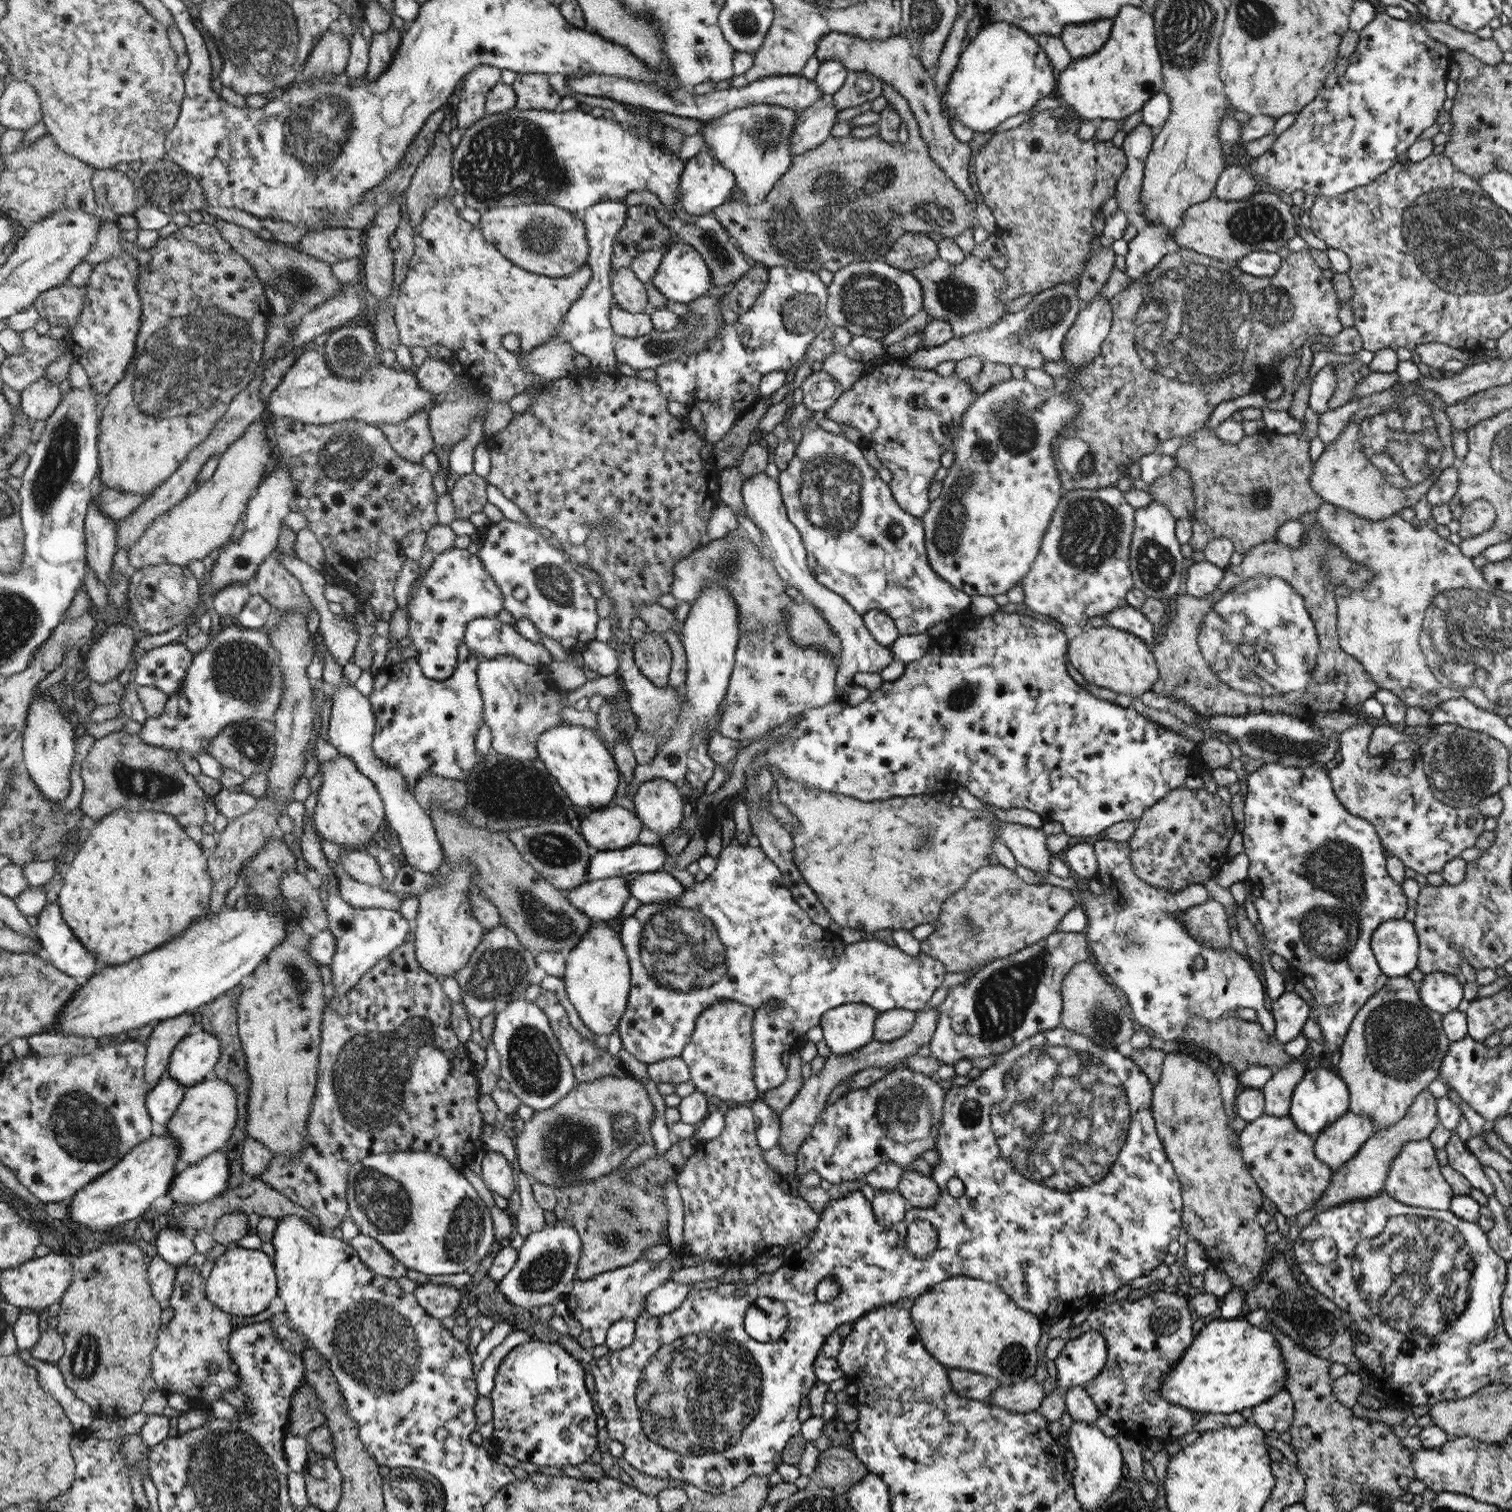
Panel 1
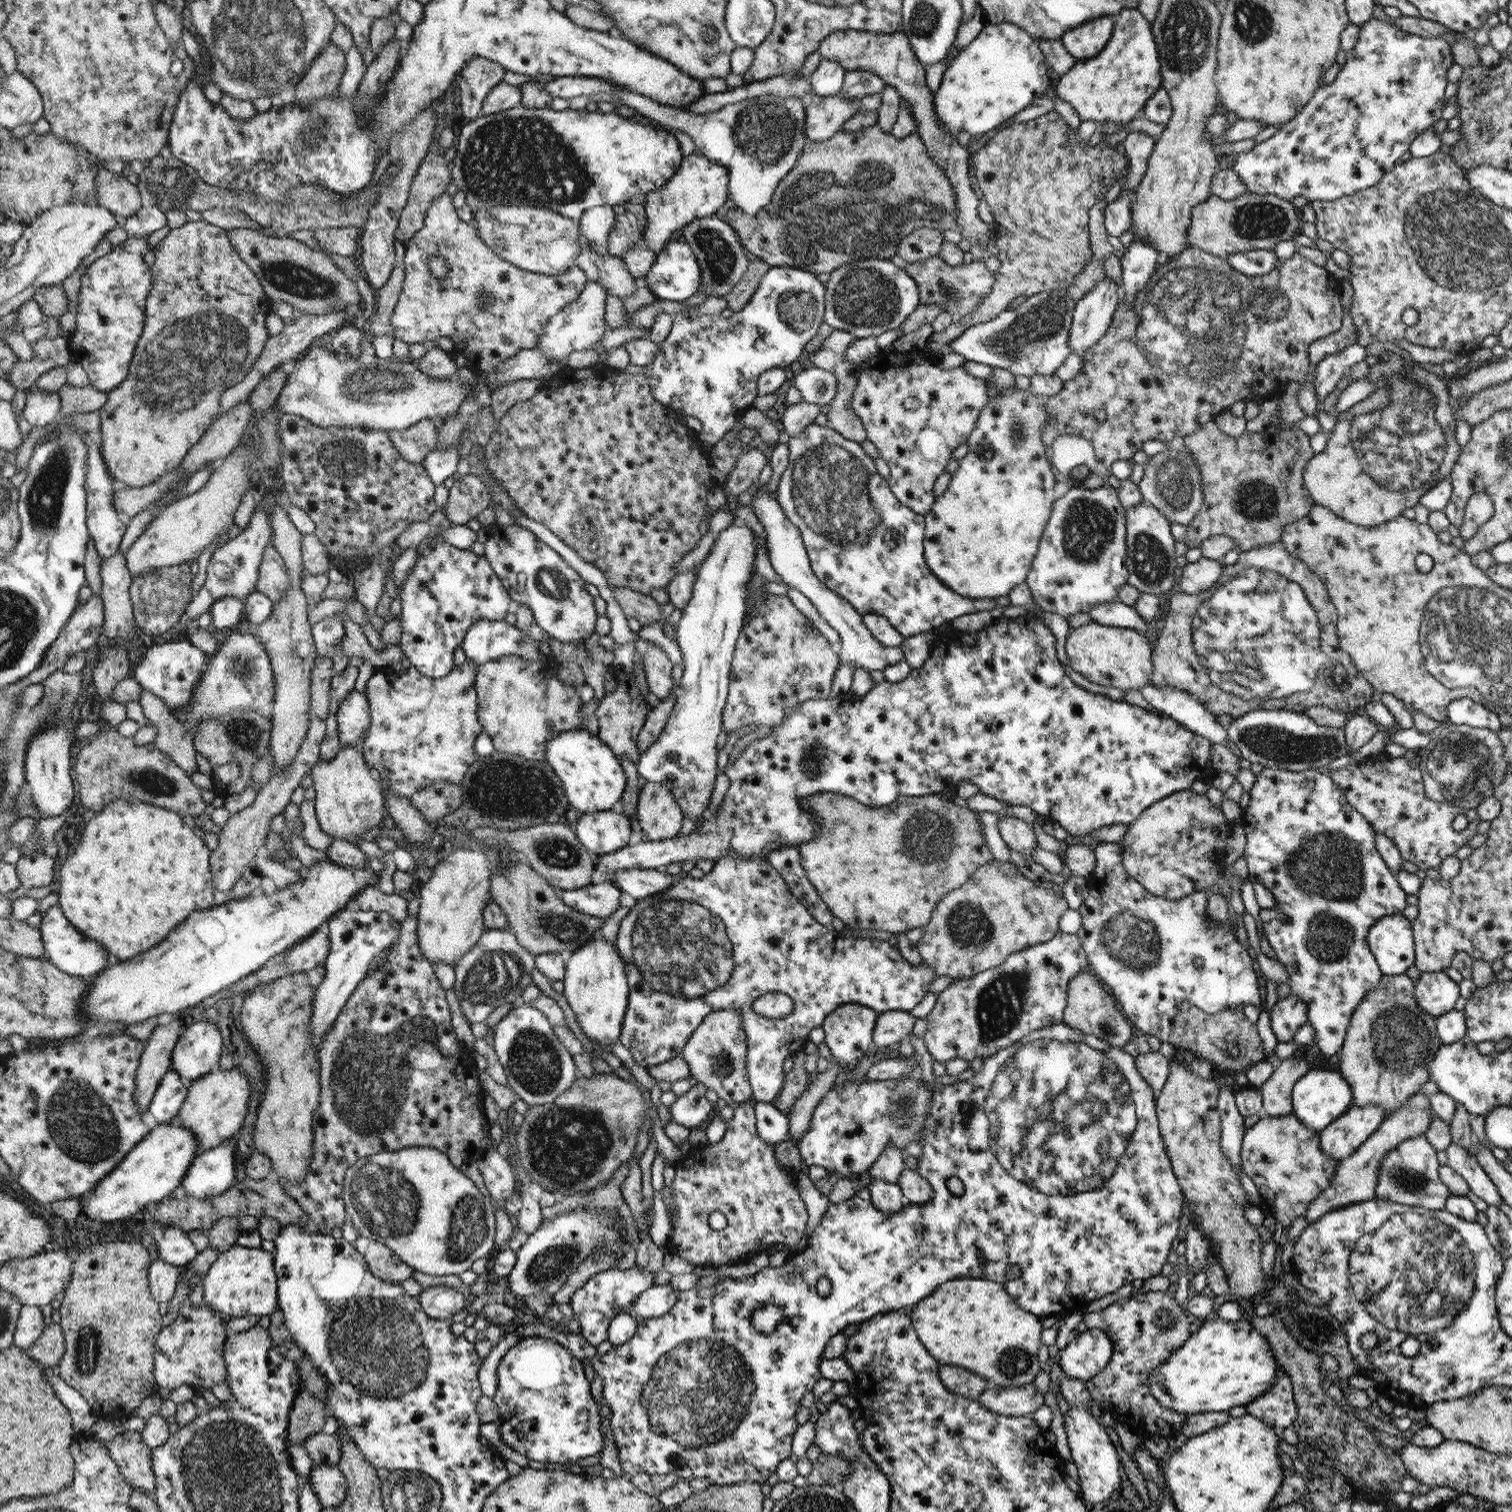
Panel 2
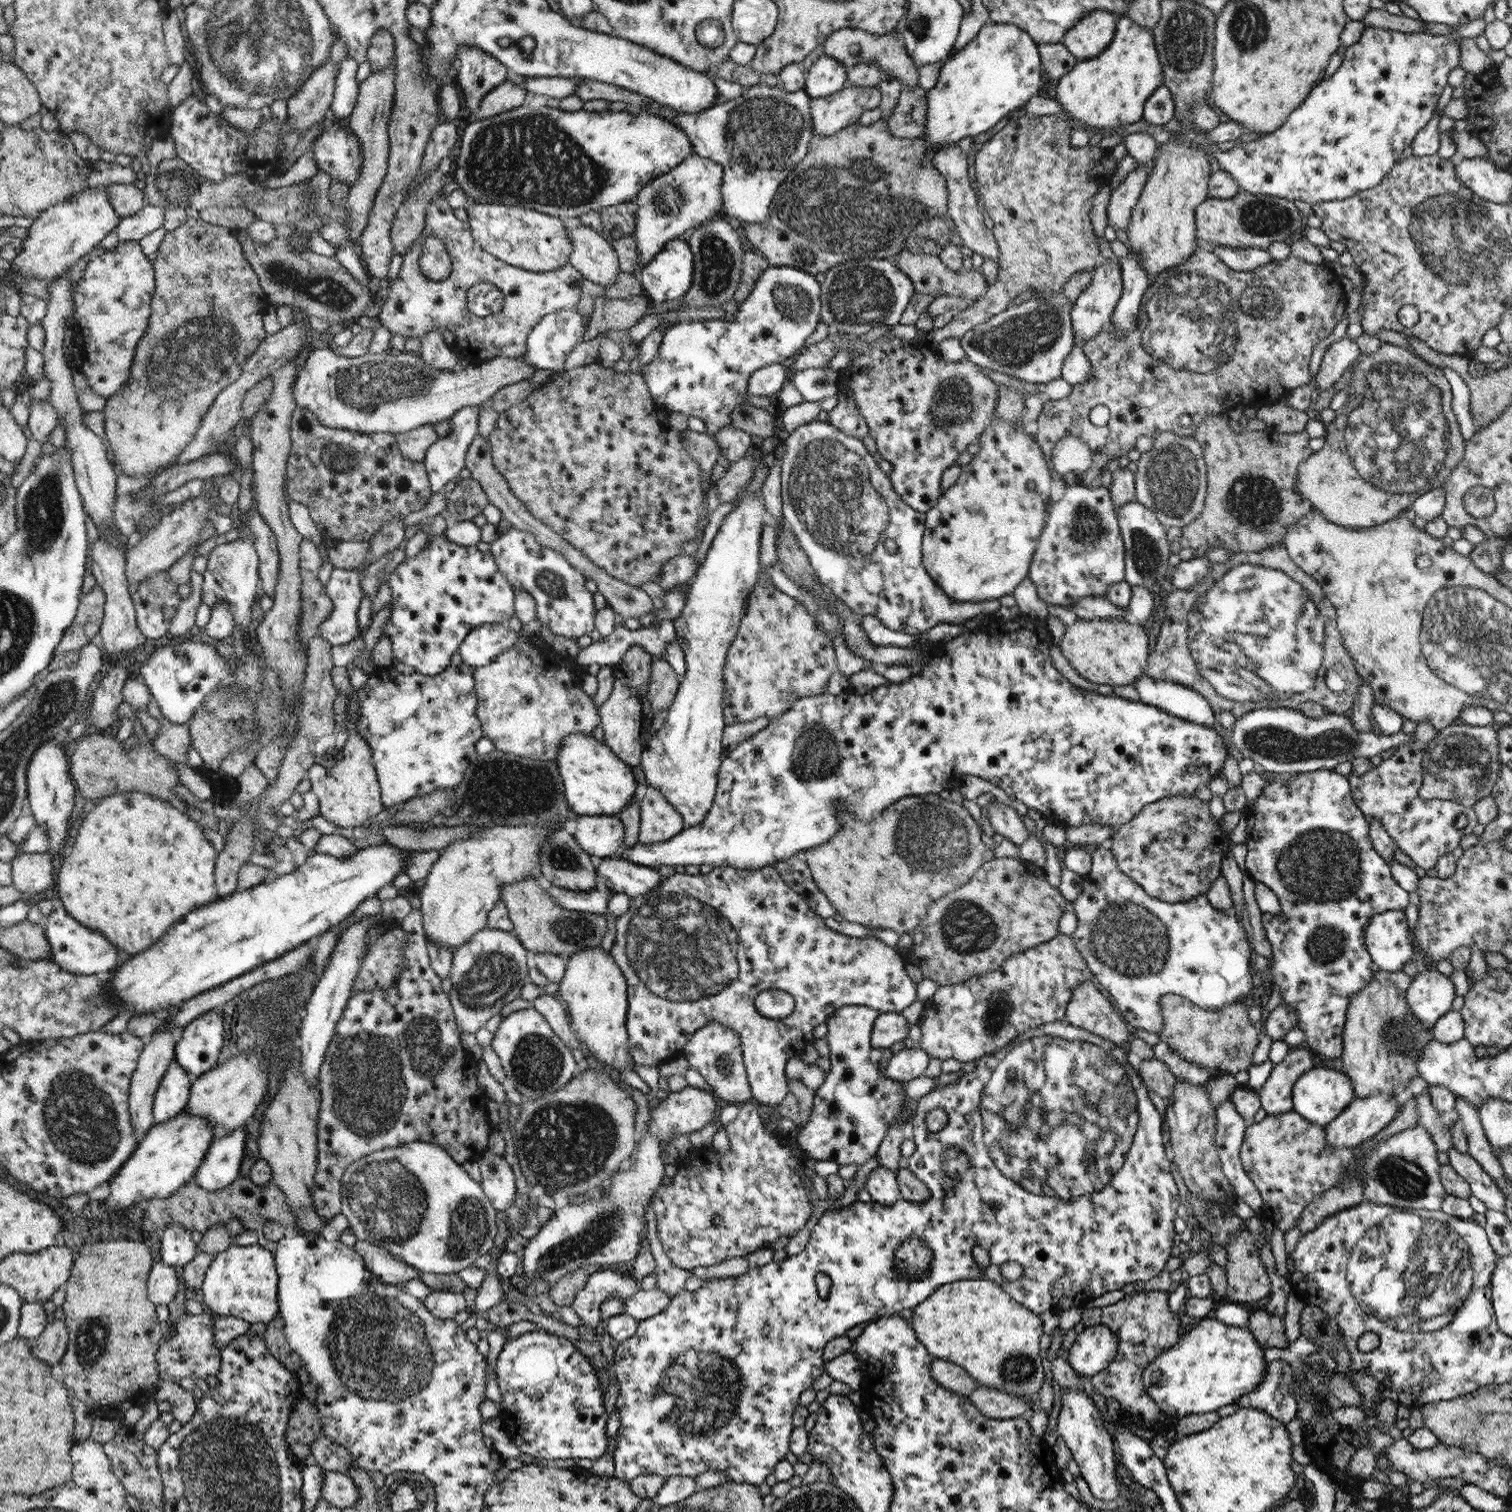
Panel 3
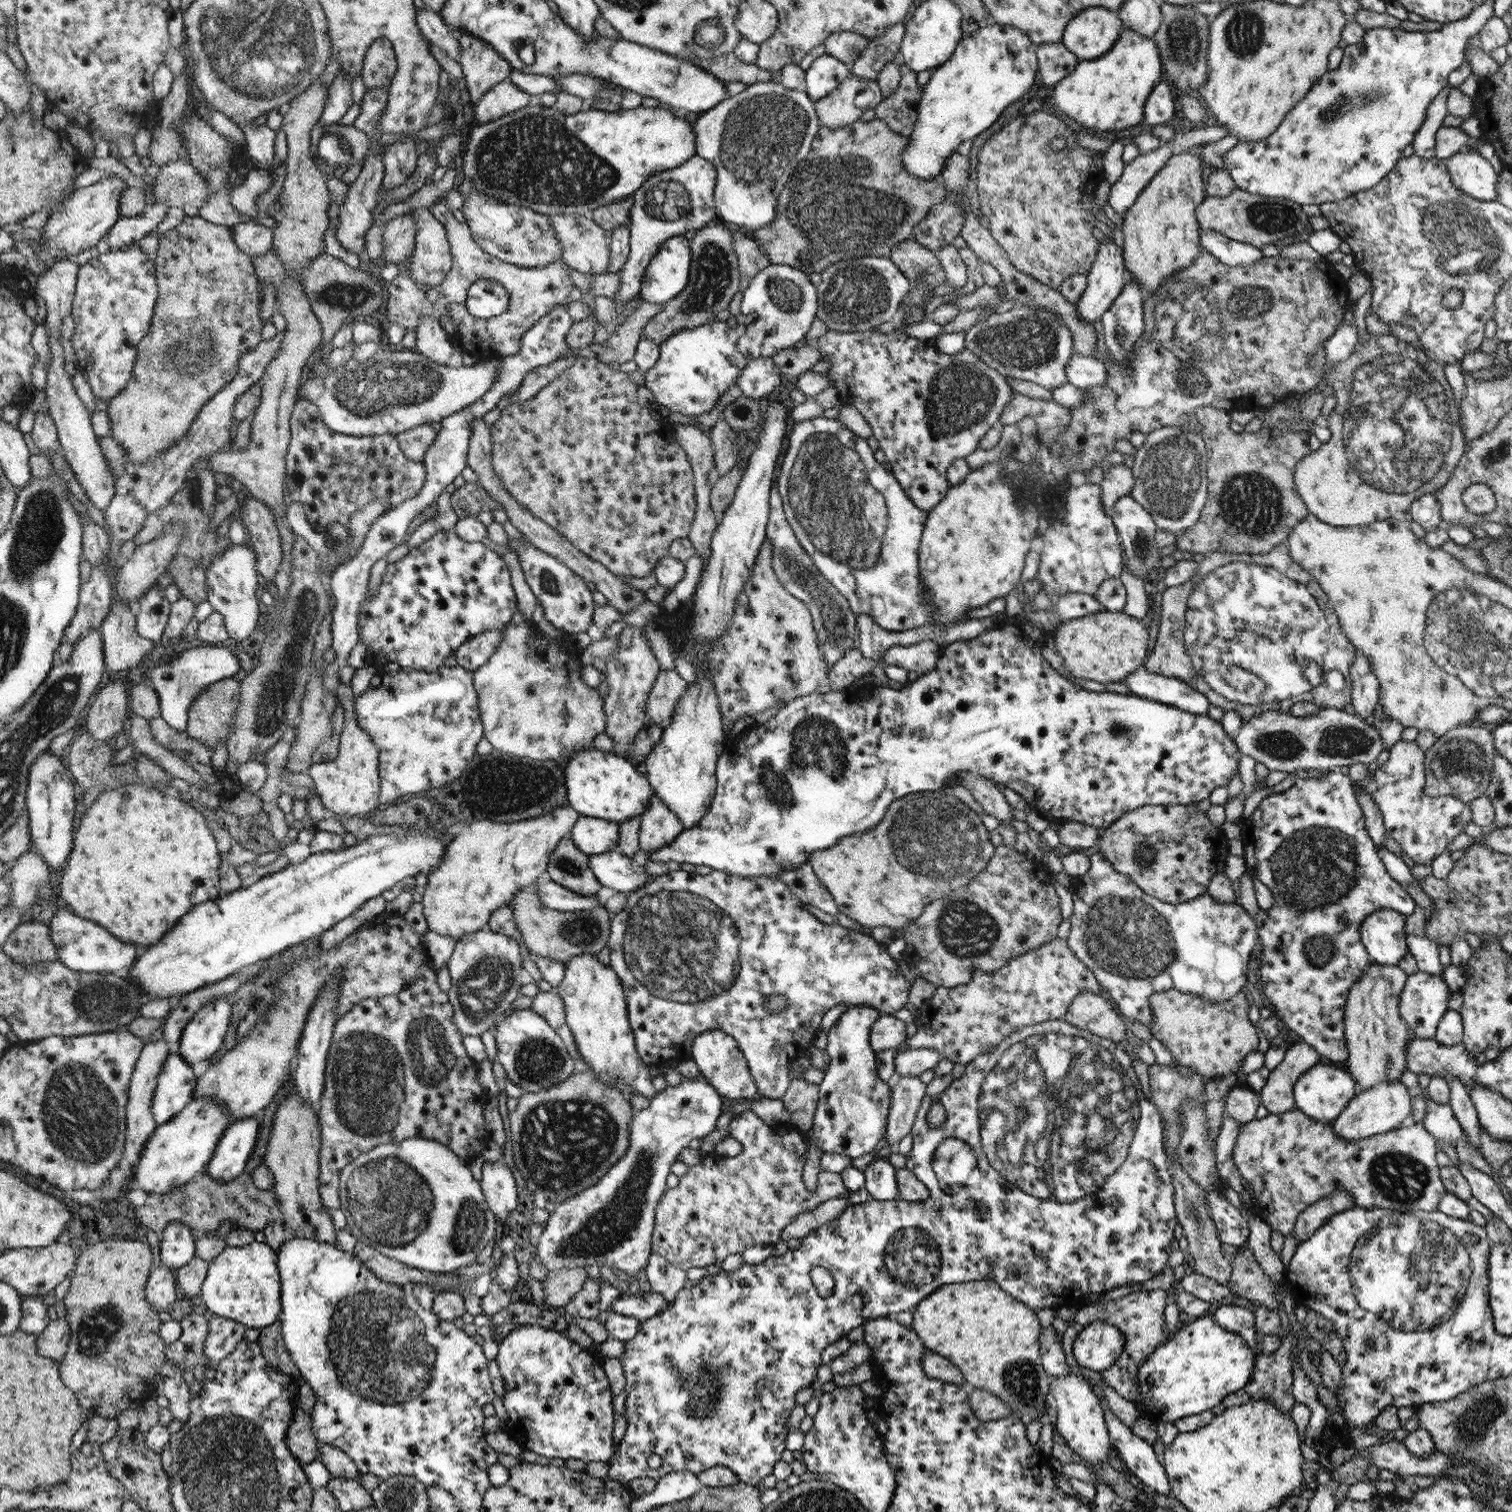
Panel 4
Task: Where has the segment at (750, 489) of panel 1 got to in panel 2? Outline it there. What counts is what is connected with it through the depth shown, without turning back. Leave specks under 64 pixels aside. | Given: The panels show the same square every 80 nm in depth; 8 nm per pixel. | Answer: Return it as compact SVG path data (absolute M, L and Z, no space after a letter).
M765 485L756 490L756 496L752 498L751 503L753 510L750 511L755 513L755 516L764 527L767 554L772 568L780 576L781 582L796 588L798 592L802 592L806 598L809 598L816 607L818 614L838 632L841 641L839 642L840 649L837 651L842 662L839 664L839 670L836 671L832 692L833 696L850 692L852 674L854 674L856 668L883 671L887 666L904 659L903 652L900 647L884 646L877 638L874 638L864 624L863 616L858 614L845 598L826 586L815 575L799 528L796 528L796 525L788 520L777 497L772 496L768 491Z

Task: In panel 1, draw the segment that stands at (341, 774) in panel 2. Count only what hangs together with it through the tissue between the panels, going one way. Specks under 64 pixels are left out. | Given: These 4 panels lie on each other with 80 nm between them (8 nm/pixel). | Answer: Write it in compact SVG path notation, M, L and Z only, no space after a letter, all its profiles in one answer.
M338 754L336 760L320 764L322 786L318 792L313 821L321 838L348 850L364 846L384 822L384 807L377 785L356 766L352 758Z

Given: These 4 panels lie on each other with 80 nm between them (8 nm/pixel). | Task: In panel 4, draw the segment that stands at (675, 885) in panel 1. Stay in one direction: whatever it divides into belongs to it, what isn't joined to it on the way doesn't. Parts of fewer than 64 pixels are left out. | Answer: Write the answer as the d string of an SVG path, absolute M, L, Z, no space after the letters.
M616 850L591 855L591 868L605 887L625 894L640 890L651 878L645 865Z

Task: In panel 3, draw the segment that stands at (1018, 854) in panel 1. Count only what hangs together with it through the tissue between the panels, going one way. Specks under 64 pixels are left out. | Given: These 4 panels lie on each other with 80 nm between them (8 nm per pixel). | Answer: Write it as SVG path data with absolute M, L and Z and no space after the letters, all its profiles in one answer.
M996 798L986 807L989 810L990 824L998 836L1006 837L1018 847L1030 839L1028 830L1020 815L1016 813L1015 807L1000 803Z

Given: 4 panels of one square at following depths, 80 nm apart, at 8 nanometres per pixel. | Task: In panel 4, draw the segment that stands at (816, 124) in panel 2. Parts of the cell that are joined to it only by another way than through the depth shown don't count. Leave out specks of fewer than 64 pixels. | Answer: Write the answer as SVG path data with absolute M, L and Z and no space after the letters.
M852 75L844 79L830 95L814 103L822 126L840 128L860 120L866 110L876 108L881 100L882 89L875 80Z

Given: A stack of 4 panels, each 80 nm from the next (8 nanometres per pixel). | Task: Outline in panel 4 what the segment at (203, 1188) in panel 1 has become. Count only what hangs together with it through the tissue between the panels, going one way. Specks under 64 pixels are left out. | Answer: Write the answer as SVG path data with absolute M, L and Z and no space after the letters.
M258 1114L232 1122L220 1137L214 1155L206 1166L208 1175L226 1183L244 1172L244 1166L252 1154L258 1138Z

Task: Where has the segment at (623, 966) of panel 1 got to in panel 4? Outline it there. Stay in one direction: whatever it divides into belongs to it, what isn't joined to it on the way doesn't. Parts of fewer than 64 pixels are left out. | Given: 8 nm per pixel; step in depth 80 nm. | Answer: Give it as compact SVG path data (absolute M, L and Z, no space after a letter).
M583 954L576 955L565 964L565 976L562 983L555 990L567 1004L567 1021L571 1025L577 1049L581 1058L588 1064L591 1071L607 1085L615 1085L615 1080L624 1080L628 1086L633 1086L634 1090L646 1098L656 1096L656 1089L652 1085L649 1075L650 1065L646 1064L640 1057L635 1045L635 1033L629 1025L627 1013L627 995L620 977L616 976L616 971L609 965L603 964L597 955Z

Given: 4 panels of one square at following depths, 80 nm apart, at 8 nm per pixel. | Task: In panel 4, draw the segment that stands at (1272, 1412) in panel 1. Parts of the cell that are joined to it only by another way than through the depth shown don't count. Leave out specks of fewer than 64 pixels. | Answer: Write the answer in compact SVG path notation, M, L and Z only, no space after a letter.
M1290 1327L1289 1332L1281 1339L1279 1348L1274 1354L1260 1355L1257 1353L1255 1358L1255 1374L1252 1375L1249 1383L1244 1388L1229 1394L1221 1404L1225 1407L1240 1406L1251 1400L1257 1400L1257 1398L1265 1398L1265 1400L1270 1400L1281 1412L1291 1412L1295 1405L1295 1396L1293 1395L1292 1389L1292 1364L1290 1359L1292 1339L1293 1334Z

